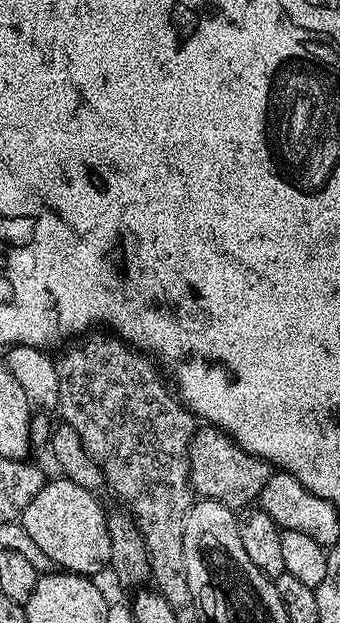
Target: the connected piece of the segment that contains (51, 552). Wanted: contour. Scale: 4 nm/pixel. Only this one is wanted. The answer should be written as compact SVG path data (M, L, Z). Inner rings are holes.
M66 477L56 478L55 482L54 479L47 481L26 505L20 519L22 527L55 567L71 574L98 576L102 569L107 569L110 561L108 514L102 511L95 491L85 490Z

